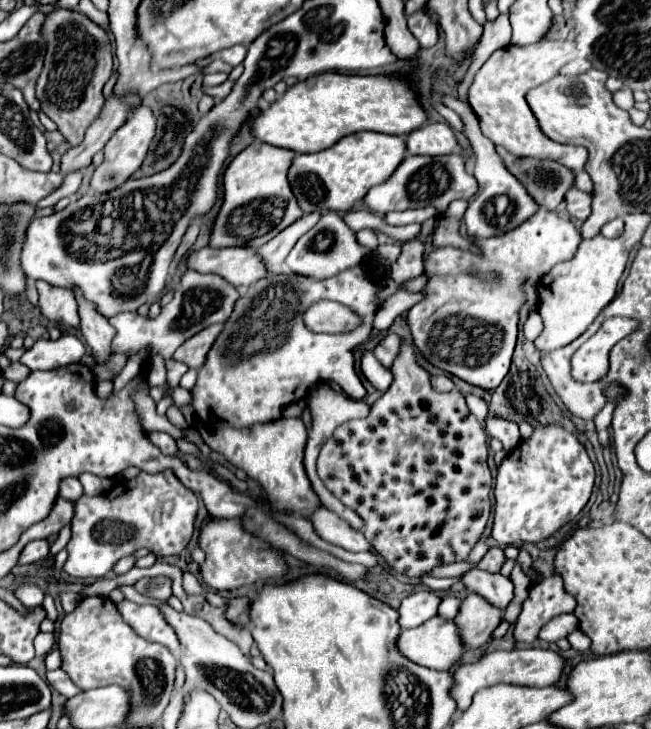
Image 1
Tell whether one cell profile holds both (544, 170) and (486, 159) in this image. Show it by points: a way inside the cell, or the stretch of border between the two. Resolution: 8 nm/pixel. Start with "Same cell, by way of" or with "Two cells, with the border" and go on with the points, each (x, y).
Two cells, with the border (495, 146), (496, 153), (501, 157), (506, 169), (526, 188), (528, 195), (534, 199), (539, 208)

